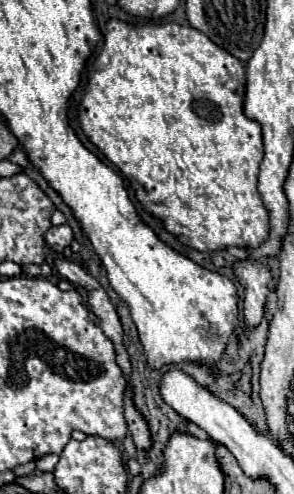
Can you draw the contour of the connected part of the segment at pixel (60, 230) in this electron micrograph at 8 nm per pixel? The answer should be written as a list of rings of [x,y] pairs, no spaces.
[[[60,225],[60,227],[50,227],[44,233],[44,243],[46,247],[50,247],[54,253],[62,253],[74,239],[74,233],[70,229],[70,225]]]

